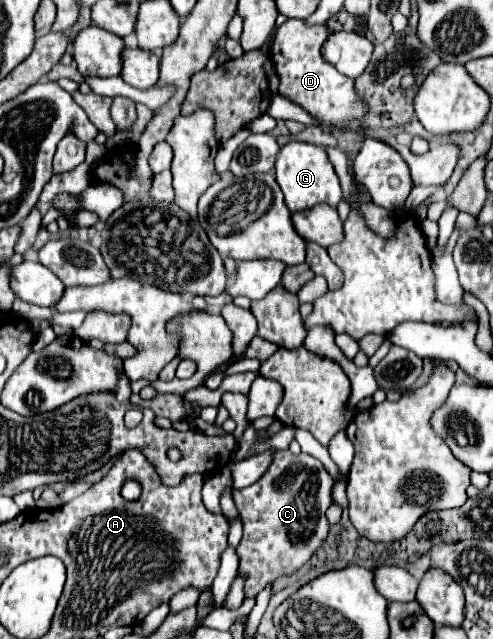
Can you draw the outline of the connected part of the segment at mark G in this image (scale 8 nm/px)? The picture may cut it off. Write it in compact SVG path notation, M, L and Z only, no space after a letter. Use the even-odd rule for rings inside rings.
M307 142L285 144L275 162L275 178L285 194L285 204L291 212L301 212L321 202L335 208L343 198L339 178L333 170L333 164L327 158L327 152L315 144L307 144Z

